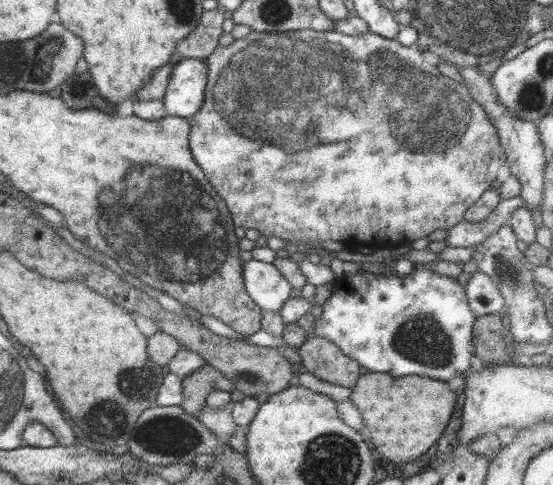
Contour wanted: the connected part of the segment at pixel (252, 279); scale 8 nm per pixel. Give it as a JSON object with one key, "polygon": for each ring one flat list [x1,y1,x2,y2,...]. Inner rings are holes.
{"polygon":[[242,261,242,281,246,294,261,311,279,312,282,302,290,296,290,284,272,263]]}

